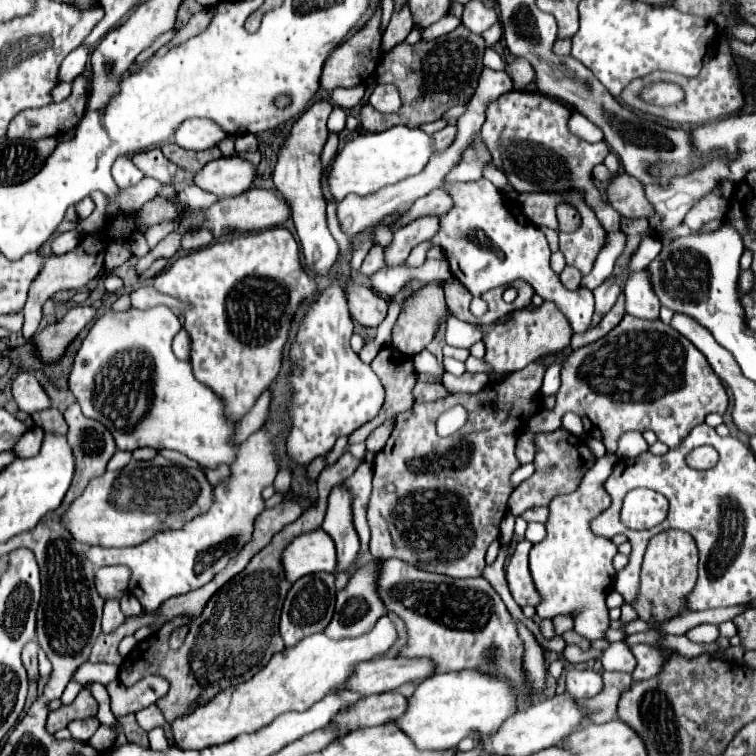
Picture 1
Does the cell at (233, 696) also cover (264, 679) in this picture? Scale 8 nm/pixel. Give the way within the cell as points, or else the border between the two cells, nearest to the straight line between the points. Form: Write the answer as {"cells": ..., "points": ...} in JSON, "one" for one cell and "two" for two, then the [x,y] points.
{"cells":"one","points":[[250,695]]}

